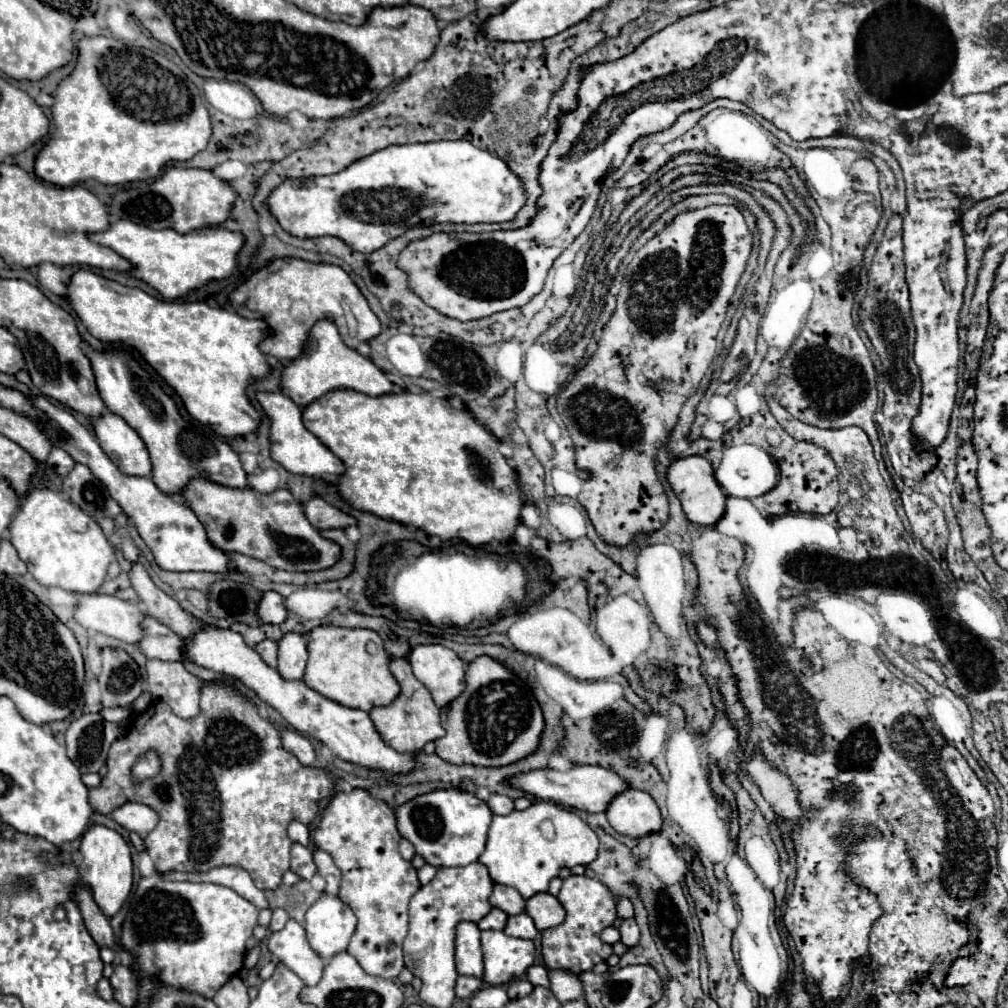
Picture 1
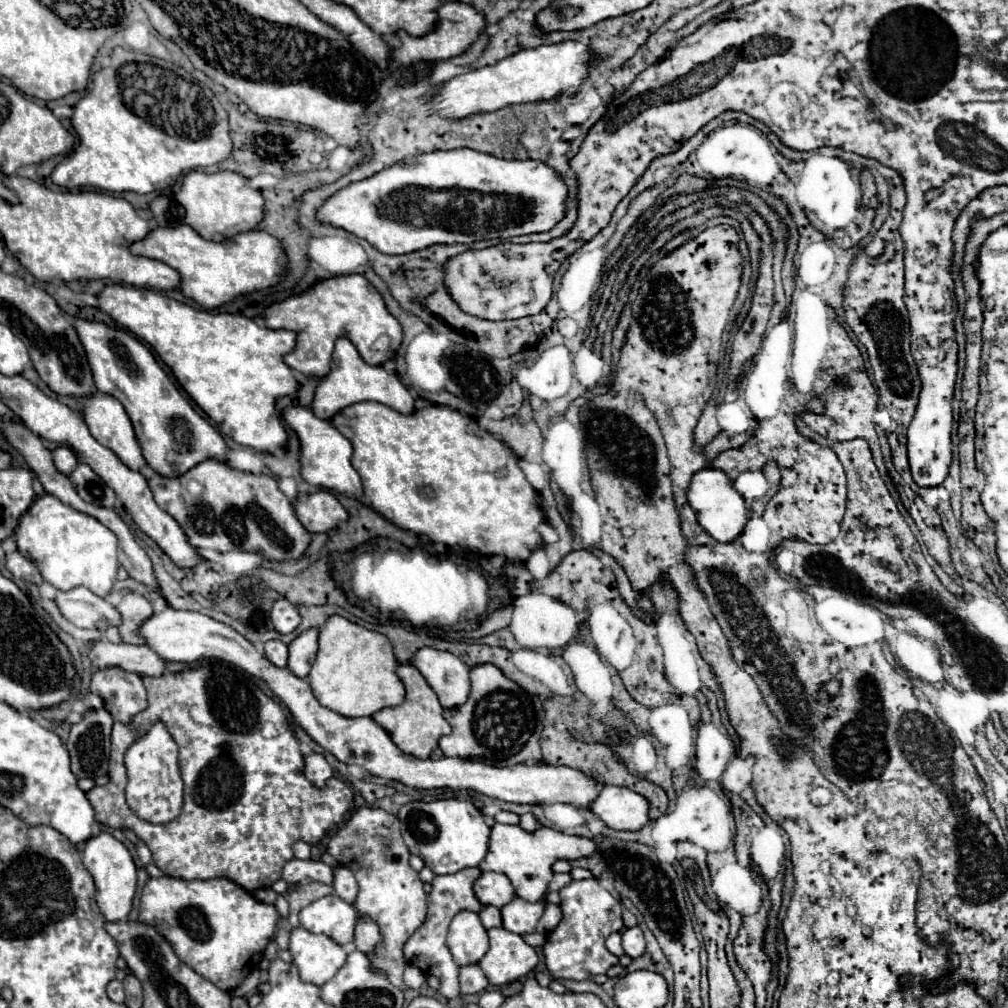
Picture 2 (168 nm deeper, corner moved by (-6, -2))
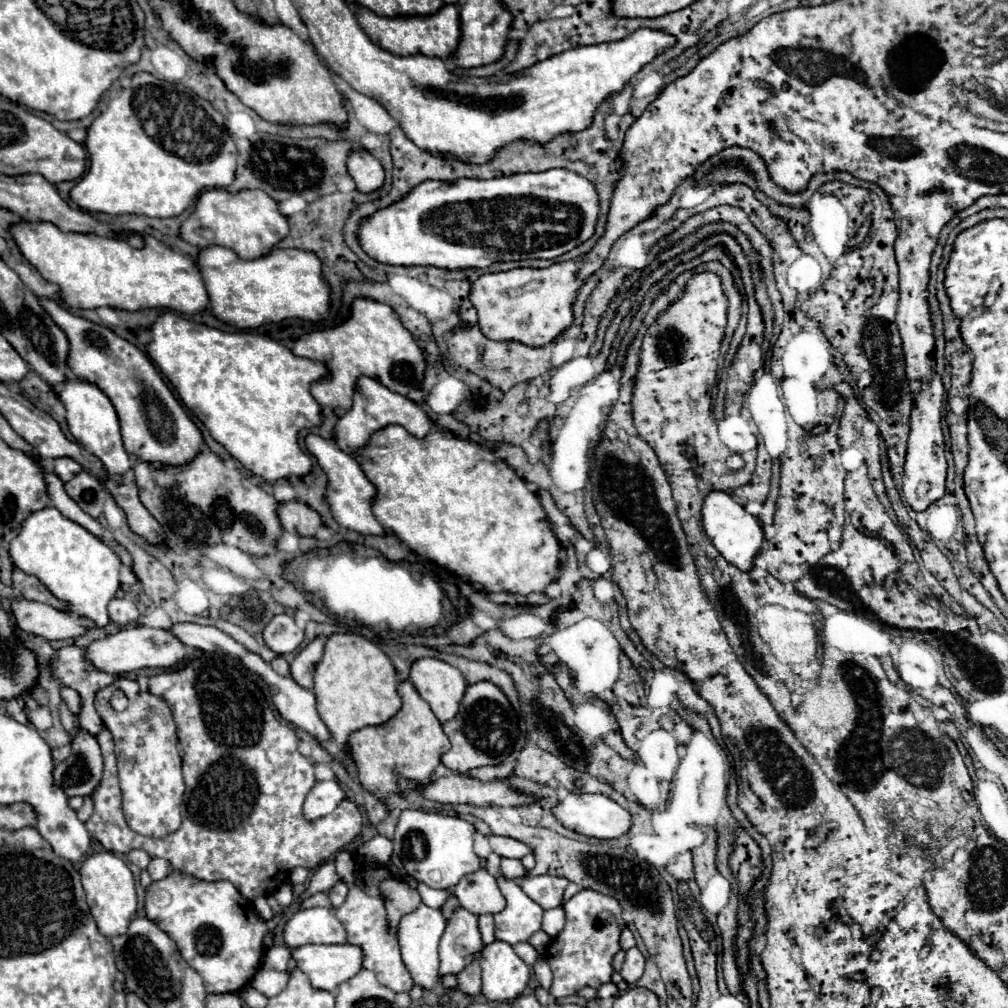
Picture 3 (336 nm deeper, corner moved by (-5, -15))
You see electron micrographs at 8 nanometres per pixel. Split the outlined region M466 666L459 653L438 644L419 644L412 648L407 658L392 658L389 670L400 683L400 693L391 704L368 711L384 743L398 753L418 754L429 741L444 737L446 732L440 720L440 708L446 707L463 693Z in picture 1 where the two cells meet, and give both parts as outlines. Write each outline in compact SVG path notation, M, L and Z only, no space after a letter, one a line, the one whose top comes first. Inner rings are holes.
M421 645L412 648L407 656L415 678L431 692L431 698L439 708L446 707L466 687L466 662L459 653L443 645Z
M407 658L391 659L389 670L397 683L400 683L400 693L389 705L373 707L369 712L370 719L377 728L385 744L398 753L418 754L429 741L435 741L445 736L445 728L440 720L440 708L431 698L431 692L418 678L415 678L411 664Z

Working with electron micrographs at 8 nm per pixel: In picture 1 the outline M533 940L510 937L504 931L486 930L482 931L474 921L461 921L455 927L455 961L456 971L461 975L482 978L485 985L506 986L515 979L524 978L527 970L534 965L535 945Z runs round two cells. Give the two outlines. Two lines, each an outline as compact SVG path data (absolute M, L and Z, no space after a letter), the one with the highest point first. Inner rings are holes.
M474 921L457 923L455 927L455 961L458 974L483 977L481 933Z
M486 930L481 933L481 944L483 953L483 977L485 985L506 986L515 979L524 978L527 970L534 965L535 945L533 940L510 937L504 931Z

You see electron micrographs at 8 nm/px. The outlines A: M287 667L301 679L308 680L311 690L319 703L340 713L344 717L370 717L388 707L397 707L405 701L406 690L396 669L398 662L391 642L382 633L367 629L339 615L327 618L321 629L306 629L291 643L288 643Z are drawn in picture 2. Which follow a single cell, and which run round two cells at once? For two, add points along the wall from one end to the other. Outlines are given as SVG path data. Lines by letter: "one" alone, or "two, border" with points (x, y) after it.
A: two, border (318, 629), (317, 651), (306, 678)

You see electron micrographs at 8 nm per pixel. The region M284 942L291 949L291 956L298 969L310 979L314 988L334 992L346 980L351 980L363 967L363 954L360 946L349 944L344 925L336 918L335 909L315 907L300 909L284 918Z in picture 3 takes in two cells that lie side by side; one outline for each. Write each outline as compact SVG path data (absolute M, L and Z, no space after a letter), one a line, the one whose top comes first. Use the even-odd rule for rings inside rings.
M300 909L284 919L283 940L288 949L294 950L304 944L333 945L347 942L346 929L336 918L335 909Z
M304 944L291 950L298 969L310 979L314 988L334 992L346 980L351 980L363 967L363 954L355 944Z

